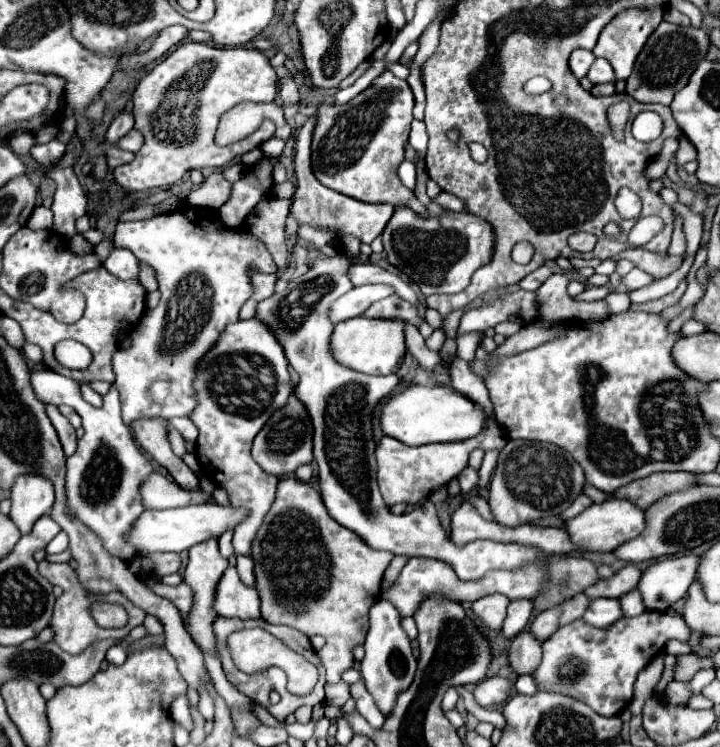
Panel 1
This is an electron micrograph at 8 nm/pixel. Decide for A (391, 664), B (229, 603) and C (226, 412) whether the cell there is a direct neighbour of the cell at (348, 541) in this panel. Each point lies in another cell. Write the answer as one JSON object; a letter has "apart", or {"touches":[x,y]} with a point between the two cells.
{"A":{"touches":[369,620]},"B":{"touches":[260,600]},"C":{"touches":[264,516]}}

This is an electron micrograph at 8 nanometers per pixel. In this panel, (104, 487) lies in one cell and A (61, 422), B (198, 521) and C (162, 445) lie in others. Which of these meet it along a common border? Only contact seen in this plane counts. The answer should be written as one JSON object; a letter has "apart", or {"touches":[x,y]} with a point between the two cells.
{"A":{"touches":[75,450]},"B":{"touches":[129,533]},"C":{"touches":[141,448]}}

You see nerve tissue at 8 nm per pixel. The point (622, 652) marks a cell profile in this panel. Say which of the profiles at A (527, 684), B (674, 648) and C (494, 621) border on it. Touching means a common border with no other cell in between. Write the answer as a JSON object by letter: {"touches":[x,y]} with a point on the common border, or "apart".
{"A":{"touches":[536,682]},"B":{"touches":[676,640]},"C":"apart"}

